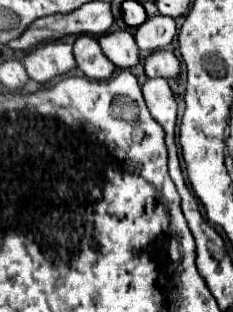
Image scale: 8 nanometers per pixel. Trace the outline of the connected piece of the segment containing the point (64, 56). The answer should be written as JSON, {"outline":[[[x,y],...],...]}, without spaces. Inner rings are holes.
{"outline":[[[48,42],[48,44],[32,48],[24,56],[22,64],[24,64],[24,68],[32,80],[44,84],[44,82],[48,82],[60,74],[70,72],[76,66],[72,56],[74,54],[72,54],[70,44]]]}

